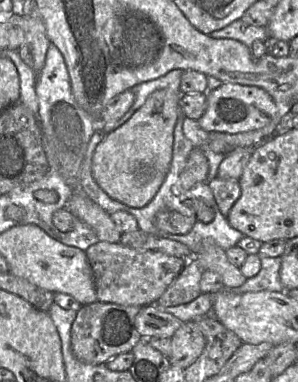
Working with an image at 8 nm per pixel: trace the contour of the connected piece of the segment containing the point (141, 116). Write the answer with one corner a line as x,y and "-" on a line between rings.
155,90
130,119
106,134
96,147
93,177
111,198
132,208
142,208
154,197
171,161
180,96
180,91

